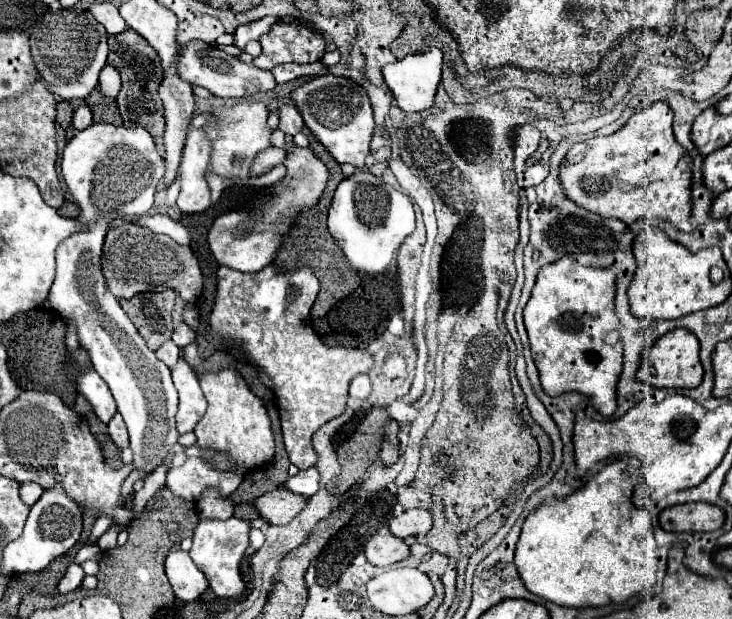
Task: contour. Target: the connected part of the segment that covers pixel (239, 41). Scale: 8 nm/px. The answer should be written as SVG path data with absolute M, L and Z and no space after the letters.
M268 15L268 17L262 17L262 19L258 19L258 21L240 25L240 27L236 29L236 33L234 33L234 37L236 37L236 43L234 43L234 45L238 45L240 49L244 49L248 41L252 41L252 39L260 39L260 35L268 33L268 27L270 27L272 23L276 23L276 21L278 21L276 17Z

